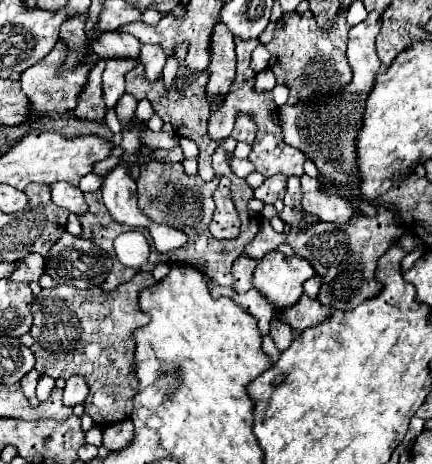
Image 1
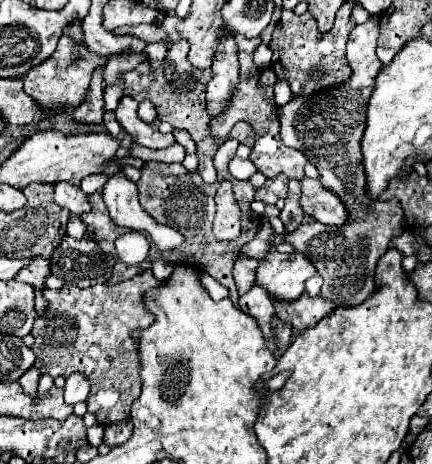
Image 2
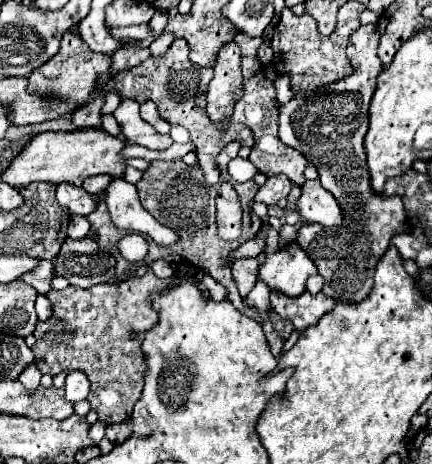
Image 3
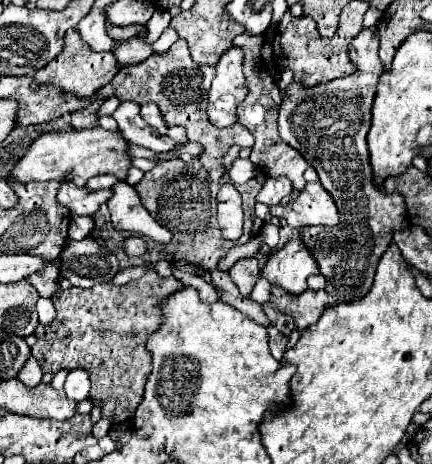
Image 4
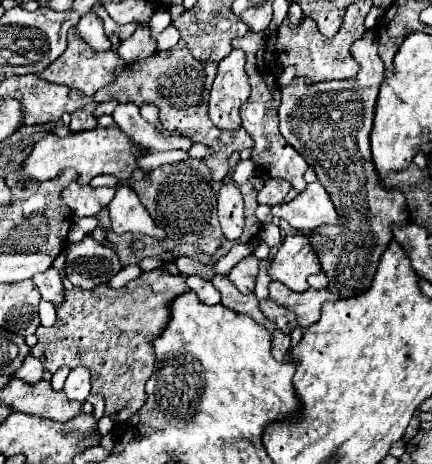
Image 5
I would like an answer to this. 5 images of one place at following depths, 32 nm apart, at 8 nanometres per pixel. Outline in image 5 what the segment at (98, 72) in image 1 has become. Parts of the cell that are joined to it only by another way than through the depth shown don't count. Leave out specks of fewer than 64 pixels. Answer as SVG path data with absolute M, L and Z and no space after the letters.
M84 106L84 108L76 110L74 114L70 114L68 130L70 130L70 132L84 132L84 130L96 128L98 122L96 122L96 118L92 116L92 110L94 110L94 106Z

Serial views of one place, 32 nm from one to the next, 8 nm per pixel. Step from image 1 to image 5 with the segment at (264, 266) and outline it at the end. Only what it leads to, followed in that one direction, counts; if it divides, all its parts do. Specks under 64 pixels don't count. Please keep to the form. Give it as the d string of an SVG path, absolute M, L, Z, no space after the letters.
M292 232L284 238L272 266L270 278L280 280L294 292L308 290L306 278L310 274L320 274L320 260L310 244L310 232Z

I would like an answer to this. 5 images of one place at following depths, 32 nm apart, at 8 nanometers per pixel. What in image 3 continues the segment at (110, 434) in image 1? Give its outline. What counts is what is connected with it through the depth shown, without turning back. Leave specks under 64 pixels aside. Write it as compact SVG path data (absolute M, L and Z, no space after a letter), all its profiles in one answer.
M128 420L128 422L122 422L122 424L112 424L112 426L108 426L108 430L105 431L105 436L110 438L114 444L122 444L130 434L132 434L132 424L130 424L130 420Z

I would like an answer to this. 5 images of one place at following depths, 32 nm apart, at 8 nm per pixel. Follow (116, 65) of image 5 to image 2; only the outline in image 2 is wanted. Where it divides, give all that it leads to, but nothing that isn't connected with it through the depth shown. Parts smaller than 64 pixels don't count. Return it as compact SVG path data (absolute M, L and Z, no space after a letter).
M62 36L56 52L24 76L24 90L34 100L38 100L38 104L46 110L70 108L70 106L76 108L80 104L80 100L84 100L84 96L88 94L88 84L92 82L92 72L96 68L104 68L106 62L108 62L108 58L96 56L94 52L88 50L88 46L84 42L68 40L68 36Z

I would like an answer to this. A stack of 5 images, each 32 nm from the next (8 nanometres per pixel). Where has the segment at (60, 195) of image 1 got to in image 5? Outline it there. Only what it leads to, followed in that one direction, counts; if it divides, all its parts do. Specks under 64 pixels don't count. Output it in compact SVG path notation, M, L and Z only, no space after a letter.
M122 180L116 182L116 186L112 188L92 188L90 184L82 186L82 184L76 184L72 182L64 192L62 192L62 200L70 206L70 210L76 214L76 216L96 216L104 206L110 204L112 196L116 194L116 188L120 184L126 184Z

